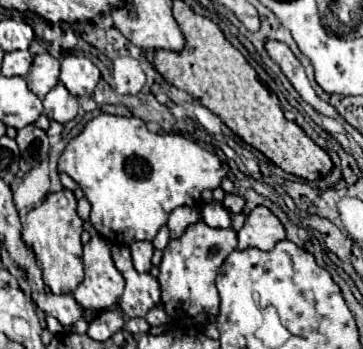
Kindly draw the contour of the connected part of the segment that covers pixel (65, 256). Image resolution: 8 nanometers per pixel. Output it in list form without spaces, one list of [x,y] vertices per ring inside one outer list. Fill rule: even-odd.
[[[62,190],[56,194],[48,194],[48,198],[28,212],[22,236],[28,246],[32,246],[36,260],[44,272],[44,282],[50,286],[54,294],[74,292],[74,288],[82,282],[82,220],[76,214],[76,198],[70,190]]]

